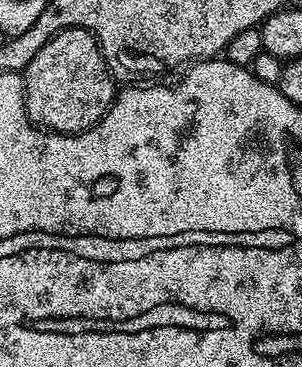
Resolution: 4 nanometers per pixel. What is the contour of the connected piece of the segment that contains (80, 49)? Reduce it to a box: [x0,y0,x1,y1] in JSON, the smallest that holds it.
[21,28,117,135]

